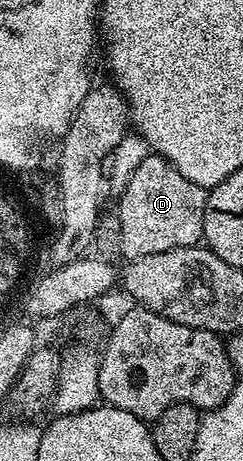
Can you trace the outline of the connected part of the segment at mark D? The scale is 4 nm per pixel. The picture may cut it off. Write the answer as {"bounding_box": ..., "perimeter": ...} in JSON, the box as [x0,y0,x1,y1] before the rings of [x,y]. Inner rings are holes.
{"bounding_box":[115,155,206,259],"perimeter":[[[150,155],[135,167],[131,179],[120,190],[121,202],[115,209],[121,232],[121,256],[134,259],[139,256],[170,251],[197,245],[205,236],[206,186],[191,183],[185,175],[179,175],[176,167],[166,157]]]}

